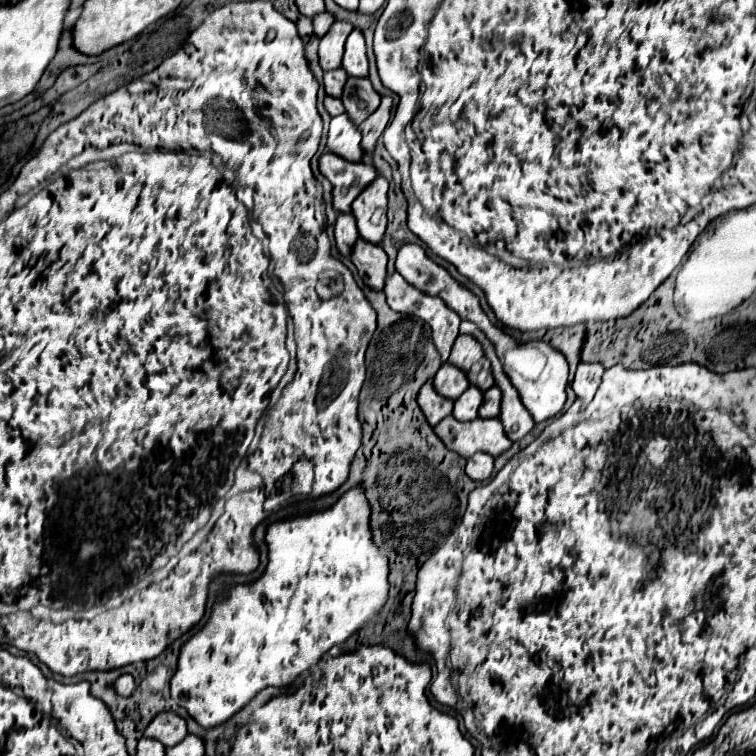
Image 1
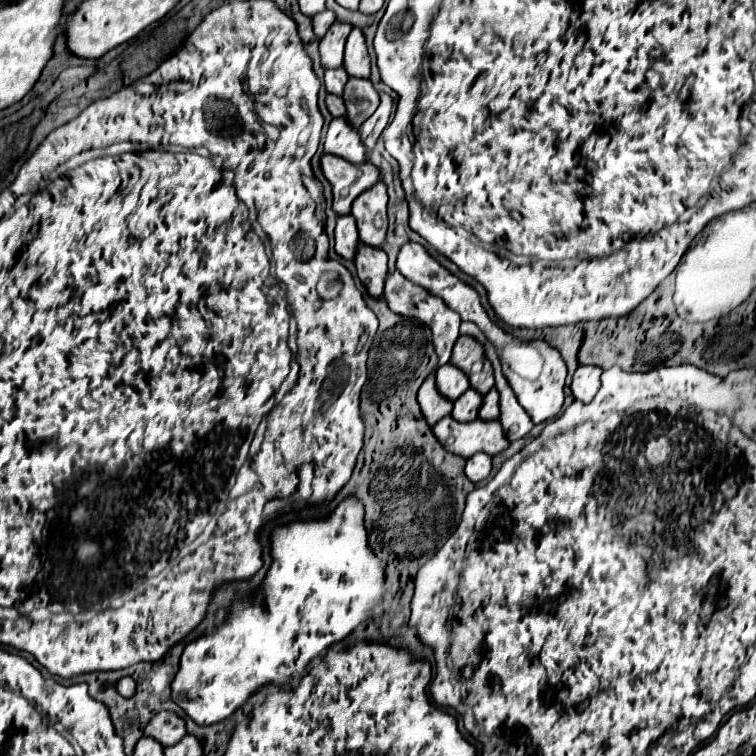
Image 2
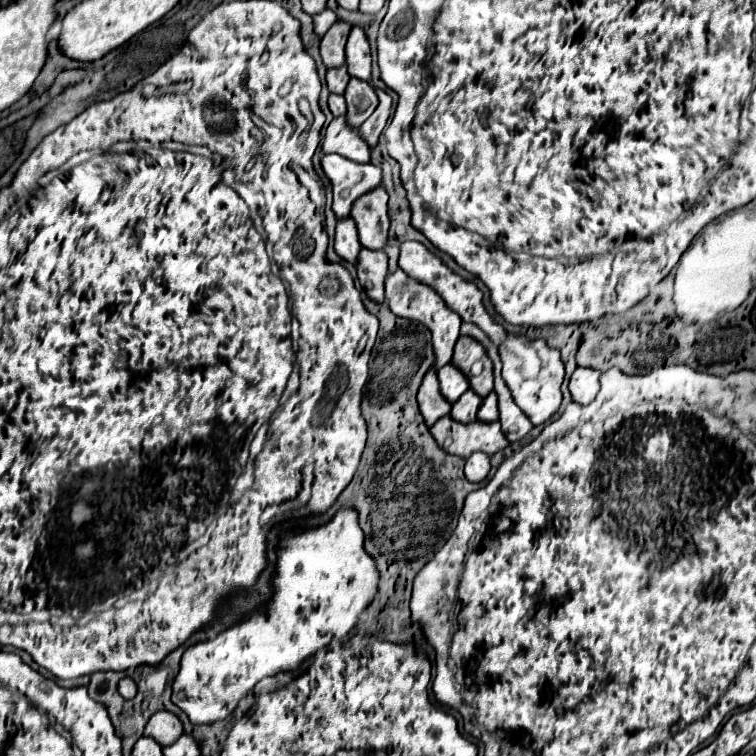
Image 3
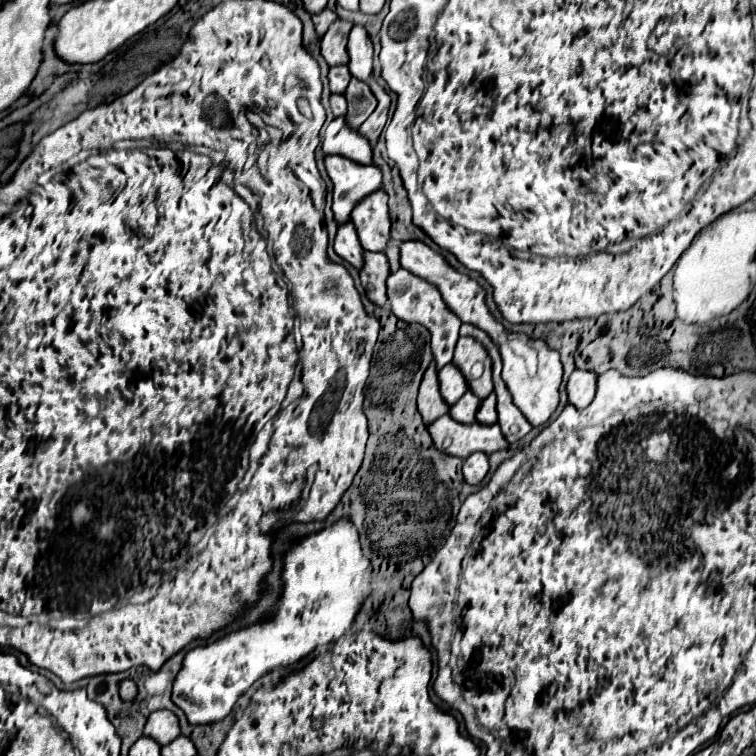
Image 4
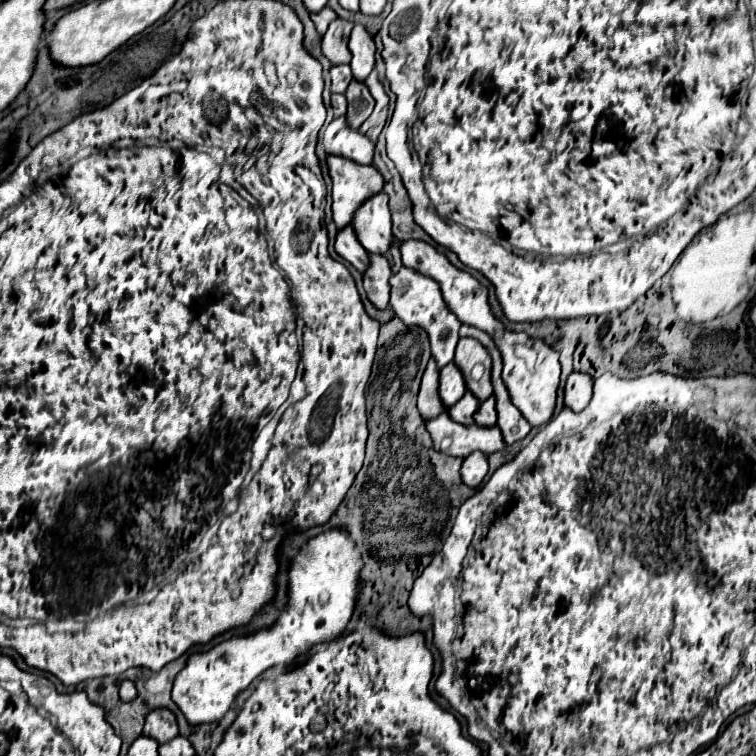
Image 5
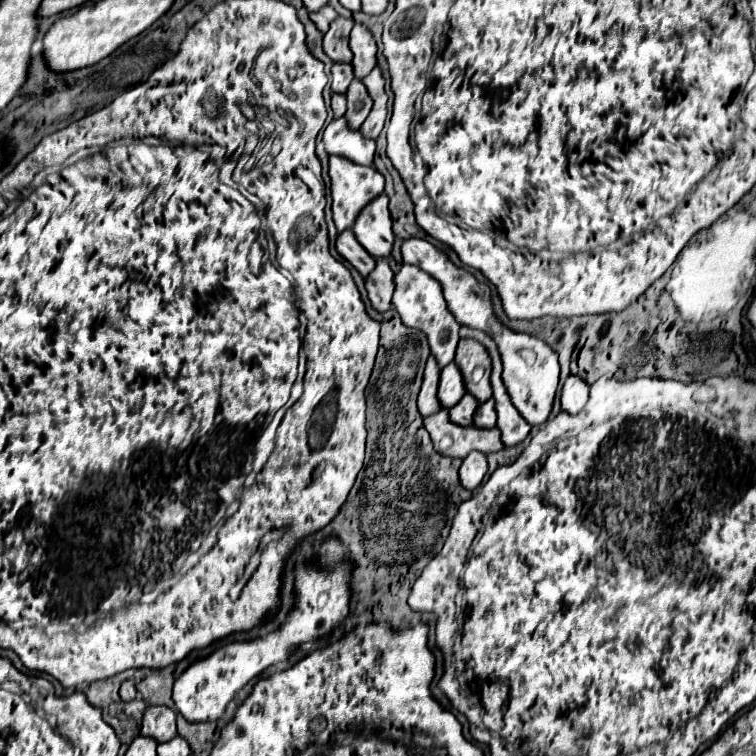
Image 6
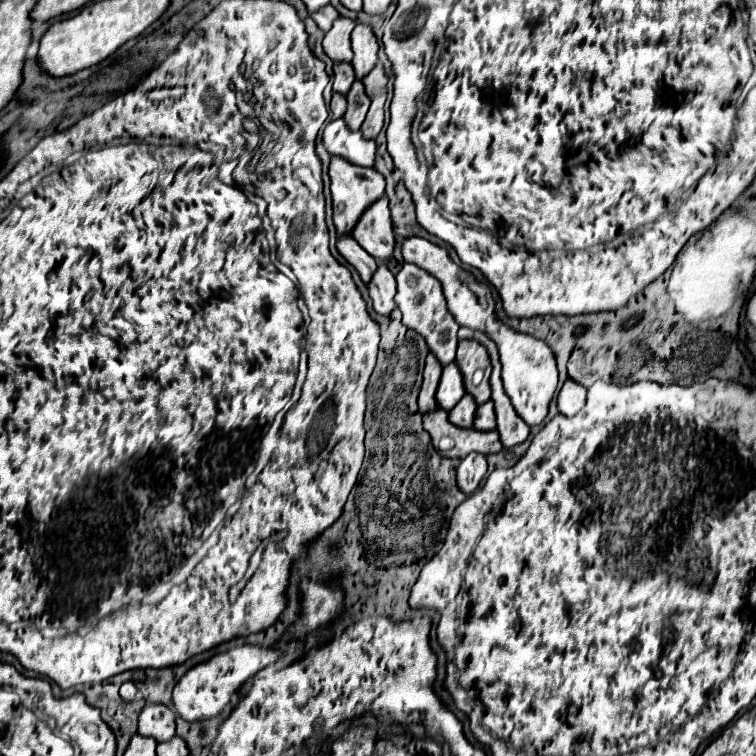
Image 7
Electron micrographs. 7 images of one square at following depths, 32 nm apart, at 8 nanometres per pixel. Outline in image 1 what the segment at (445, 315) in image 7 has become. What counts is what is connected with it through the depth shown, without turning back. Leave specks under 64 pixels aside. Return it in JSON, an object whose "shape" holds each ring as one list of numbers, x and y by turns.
{"shape":[[392,274,390,278,386,278,386,286,384,286,384,292,386,292,386,298,388,298,388,306,400,314,408,314,408,316,418,316,422,318,424,322,430,324,432,328,432,340,442,356,442,362,448,360,450,356,450,348,458,336,458,326,460,326,460,316,448,308,440,298,436,296,428,296,416,288,412,288,412,284,408,284,400,274]]}

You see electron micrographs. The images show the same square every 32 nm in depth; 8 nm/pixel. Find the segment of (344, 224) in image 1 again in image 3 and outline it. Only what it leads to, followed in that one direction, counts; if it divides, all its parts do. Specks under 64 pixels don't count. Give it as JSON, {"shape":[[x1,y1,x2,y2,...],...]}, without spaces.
{"shape":[[350,216,338,220,334,250,336,250,336,254,338,254,340,258,356,264,356,256,358,256,358,252,360,252,360,242,358,242,356,224,354,224,354,220,352,220]]}

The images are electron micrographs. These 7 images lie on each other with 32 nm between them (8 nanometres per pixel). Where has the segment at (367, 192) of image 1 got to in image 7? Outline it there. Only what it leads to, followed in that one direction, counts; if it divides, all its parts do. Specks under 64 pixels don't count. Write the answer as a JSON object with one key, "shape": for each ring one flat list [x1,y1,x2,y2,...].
{"shape":[[382,196,372,206,368,206,368,210,364,210,352,230,352,236,376,260,388,260,392,256,394,232,386,196]]}

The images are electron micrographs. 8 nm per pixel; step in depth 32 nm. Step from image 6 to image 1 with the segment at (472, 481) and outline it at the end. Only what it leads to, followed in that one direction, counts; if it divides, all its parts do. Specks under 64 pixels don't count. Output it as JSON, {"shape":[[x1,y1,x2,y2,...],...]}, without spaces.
{"shape":[[478,452,472,458,468,458,466,474,472,480,488,480,492,476,492,470,494,470,494,458,490,454]]}

